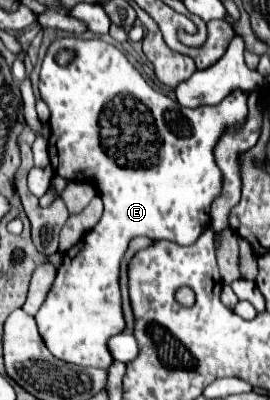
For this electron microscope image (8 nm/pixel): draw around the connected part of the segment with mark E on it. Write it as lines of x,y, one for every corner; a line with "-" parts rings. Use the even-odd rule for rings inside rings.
64,37
64,39
56,39
46,57
44,57
44,63
42,63
42,71
40,71
40,83
38,83
38,89
40,89
40,99
48,105
50,109
50,163
54,167
54,173
60,175
62,179
74,179
74,181
80,181
80,183
92,183
96,187
96,193
102,197
104,201
104,213
102,213
102,219
94,225
92,231
88,231
88,235
84,235
72,249
68,249
64,253
64,259
62,259
62,267
58,269
58,275
54,279
54,287
50,289
50,295
46,297
46,303
42,305
42,309
36,313
36,321
38,321
38,329
42,331
42,339
46,343
46,347
50,349
52,355
56,355
58,359
66,361
66,363
74,363
74,365
82,365
82,367
102,367
102,369
108,369
114,361
110,349
108,349
108,341
110,337
114,335
120,335
124,329
126,329
126,321
124,321
124,315
122,315
122,295
120,295
120,263
124,259
124,253
128,249
128,243
134,239
134,237
150,237
150,239
168,239
168,241
174,241
178,245
190,245
190,243
196,243
196,239
202,235
204,229
210,227
210,207
212,203
220,197
222,193
222,171
218,169
216,161
214,161
214,147
216,143
220,141
220,137
228,131
228,129
238,129
244,125
246,117
248,117
248,95
246,91
242,89
236,89
232,91
220,105
214,105
214,107
198,107
198,109
184,109
178,101
172,101
170,97
154,91
146,81
144,77
134,69
134,65
124,57
124,53
120,49
116,49
114,45
110,43
104,43
104,41
86,41
86,39
80,39
80,37
-
60,51
72,51
74,53
74,59
68,63
68,65
58,65
56,63
56,55

